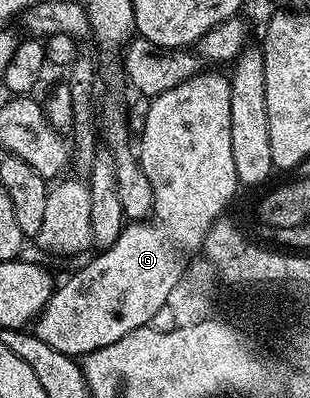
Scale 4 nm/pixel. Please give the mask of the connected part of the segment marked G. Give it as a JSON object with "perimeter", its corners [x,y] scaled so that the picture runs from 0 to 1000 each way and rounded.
{"perimeter":[[[668,186],[626,188],[610,204],[490,246],[468,324],[442,349],[442,405],[468,445],[481,445],[481,465],[494,465],[494,548],[413,558],[371,613],[323,628],[297,661],[274,663],[245,691],[223,693],[168,729],[139,784],[106,814],[106,839],[132,847],[145,867],[171,867],[171,877],[232,897],[277,897],[313,877],[339,877],[339,867],[365,867],[365,857],[390,857],[403,837],[477,819],[532,746],[594,698],[590,628],[626,611],[629,618],[652,613],[668,580],[735,528],[729,520],[758,477],[774,477],[765,425],[752,425],[752,362],[739,354],[745,201],[729,186]]]}

